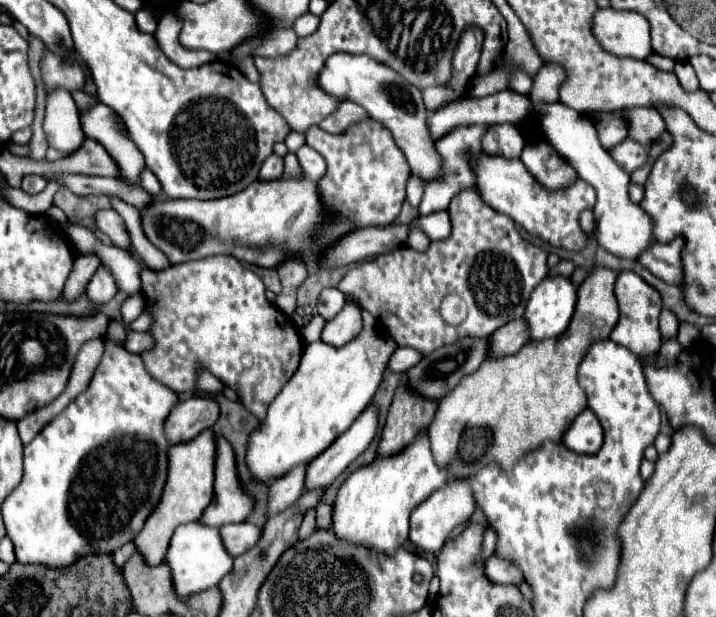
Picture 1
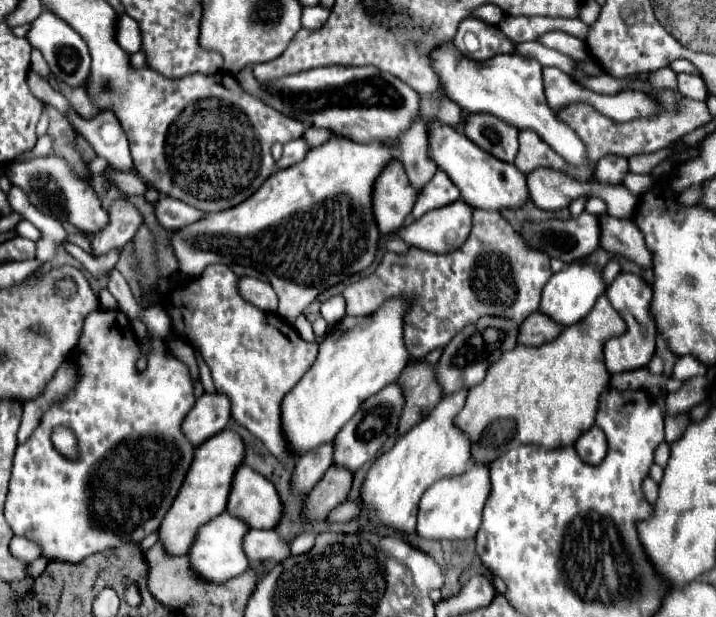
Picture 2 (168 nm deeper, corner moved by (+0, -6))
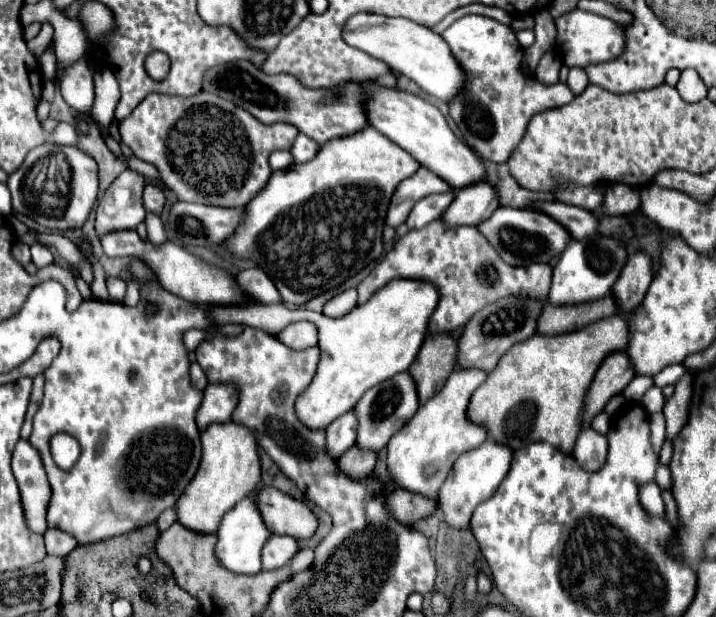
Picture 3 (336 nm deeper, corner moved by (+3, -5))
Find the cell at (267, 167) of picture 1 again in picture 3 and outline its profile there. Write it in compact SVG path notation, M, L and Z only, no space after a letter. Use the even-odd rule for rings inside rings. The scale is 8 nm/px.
M298 135L292 149L290 149L290 153L294 155L296 163L306 163L316 155L318 149L320 149L318 143L312 143L312 139L308 139L306 135Z

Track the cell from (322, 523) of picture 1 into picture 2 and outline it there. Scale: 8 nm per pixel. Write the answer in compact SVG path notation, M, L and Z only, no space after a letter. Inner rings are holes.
M345 502L345 504L339 504L339 508L331 510L329 516L327 516L327 522L329 524L341 524L341 522L349 522L353 518L359 518L361 516L361 508L357 502Z

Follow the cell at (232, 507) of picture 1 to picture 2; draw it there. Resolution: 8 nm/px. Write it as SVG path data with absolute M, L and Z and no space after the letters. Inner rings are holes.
M241 464L233 476L225 512L241 518L251 528L273 528L281 510L283 504L275 486L247 464Z

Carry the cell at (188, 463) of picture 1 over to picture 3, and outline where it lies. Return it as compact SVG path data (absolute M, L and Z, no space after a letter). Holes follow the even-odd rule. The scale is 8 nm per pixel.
M234 421L208 425L208 429L202 431L200 467L176 503L178 521L196 533L216 533L224 513L260 487L260 475L256 439L248 427Z

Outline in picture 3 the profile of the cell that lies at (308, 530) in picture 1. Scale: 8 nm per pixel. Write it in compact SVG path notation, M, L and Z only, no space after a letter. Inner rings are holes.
M300 549L294 559L290 561L290 567L294 573L300 573L300 571L306 571L308 567L312 567L314 563L314 551L312 549Z

